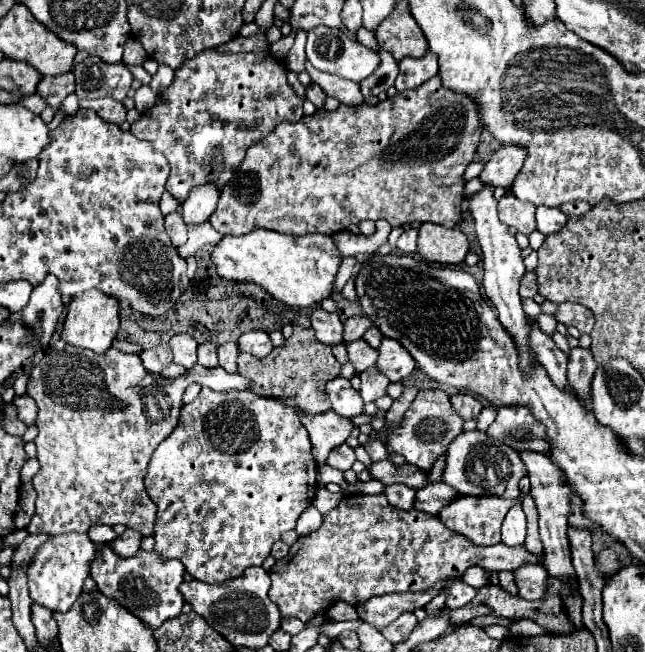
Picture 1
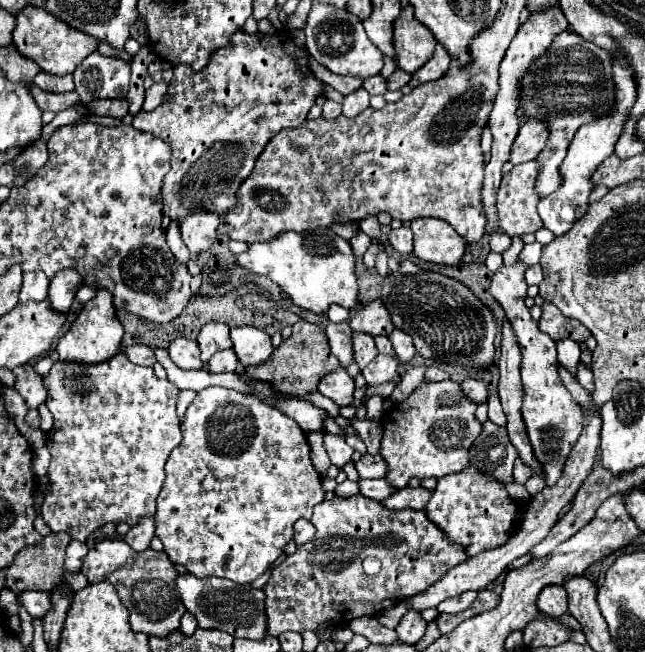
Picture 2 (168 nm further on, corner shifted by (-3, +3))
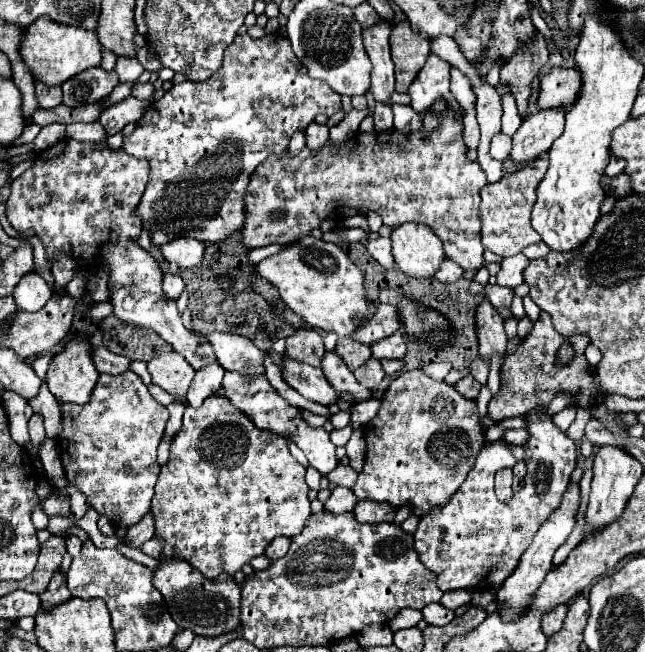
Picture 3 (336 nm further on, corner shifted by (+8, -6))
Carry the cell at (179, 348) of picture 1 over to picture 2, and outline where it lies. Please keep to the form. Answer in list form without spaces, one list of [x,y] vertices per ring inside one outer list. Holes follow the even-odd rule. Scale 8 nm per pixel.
[[[177,337],[171,345],[169,345],[169,357],[171,361],[179,367],[179,369],[203,369],[205,363],[199,359],[199,347],[195,341],[185,339],[185,337]]]

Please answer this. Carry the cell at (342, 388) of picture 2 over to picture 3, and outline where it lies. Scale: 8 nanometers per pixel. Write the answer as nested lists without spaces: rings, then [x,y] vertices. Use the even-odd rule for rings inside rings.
[[[284,356],[282,378],[292,388],[296,388],[304,398],[312,402],[330,406],[338,398],[336,390],[332,390],[332,384],[324,378],[322,368],[314,368],[314,366],[308,366],[308,364],[302,364]]]

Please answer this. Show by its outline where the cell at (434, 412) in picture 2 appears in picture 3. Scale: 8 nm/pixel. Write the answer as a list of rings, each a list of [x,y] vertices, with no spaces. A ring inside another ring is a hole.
[[[412,370],[400,374],[382,398],[378,414],[364,426],[366,440],[366,460],[364,468],[354,484],[354,494],[362,500],[390,502],[394,508],[400,508],[406,502],[412,502],[412,510],[422,516],[432,506],[446,504],[448,498],[460,488],[466,474],[474,466],[474,460],[482,448],[482,434],[478,424],[478,410],[474,400],[462,398],[454,386],[438,384],[438,380],[428,378],[422,370]]]

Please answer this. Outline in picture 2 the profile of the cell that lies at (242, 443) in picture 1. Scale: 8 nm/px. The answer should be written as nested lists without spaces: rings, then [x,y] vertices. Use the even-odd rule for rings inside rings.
[[[209,387],[209,389],[203,389],[197,393],[195,401],[189,405],[189,409],[185,413],[185,419],[181,423],[181,431],[183,431],[183,443],[171,451],[167,465],[165,465],[167,479],[165,479],[165,485],[157,497],[157,513],[155,513],[157,531],[155,531],[155,535],[163,541],[165,553],[169,555],[169,559],[173,563],[185,565],[187,571],[193,573],[195,577],[215,575],[215,577],[227,577],[227,579],[237,581],[237,583],[251,583],[261,573],[265,573],[265,569],[281,555],[283,547],[293,539],[295,521],[297,519],[311,519],[313,507],[325,499],[325,491],[321,487],[321,477],[313,469],[313,463],[309,459],[309,445],[307,445],[305,431],[291,417],[287,417],[285,413],[281,413],[279,409],[275,409],[271,405],[265,405],[261,399],[241,395],[233,389],[223,389],[223,387]]]

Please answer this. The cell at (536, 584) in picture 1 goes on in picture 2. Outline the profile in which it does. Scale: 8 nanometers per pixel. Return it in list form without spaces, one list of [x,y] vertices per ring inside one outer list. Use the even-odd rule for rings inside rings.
[[[547,587],[539,593],[539,609],[549,617],[561,617],[567,613],[567,593],[563,587]]]

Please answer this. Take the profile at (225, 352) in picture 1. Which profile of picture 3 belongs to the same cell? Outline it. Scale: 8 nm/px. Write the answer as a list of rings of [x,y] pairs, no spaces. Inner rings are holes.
[[[218,362],[198,370],[192,384],[190,384],[190,388],[188,388],[188,404],[192,408],[198,408],[204,402],[204,398],[216,394],[216,390],[222,384],[224,374],[226,374],[226,370]]]

